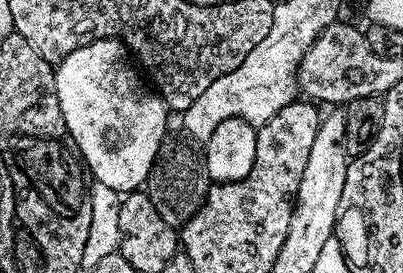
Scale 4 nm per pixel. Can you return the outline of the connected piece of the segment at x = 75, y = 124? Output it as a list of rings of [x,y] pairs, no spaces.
[[[111,38],[94,40],[90,44],[80,46],[56,65],[54,81],[60,102],[60,114],[64,114],[64,122],[68,126],[71,138],[76,142],[89,175],[97,183],[108,186],[120,194],[141,189],[150,177],[162,141],[167,139],[168,109],[161,95],[153,87],[148,86],[126,45],[117,38]]]

